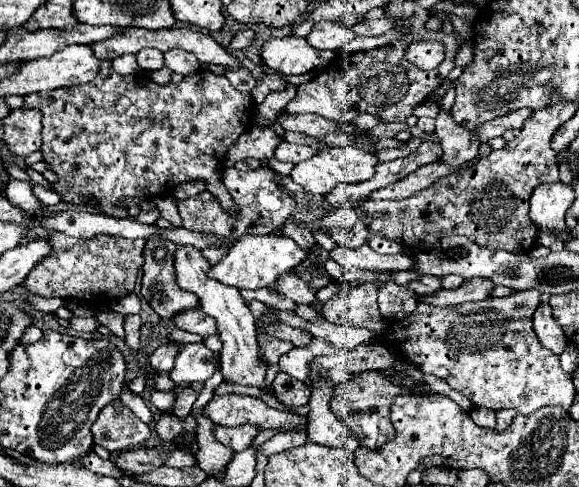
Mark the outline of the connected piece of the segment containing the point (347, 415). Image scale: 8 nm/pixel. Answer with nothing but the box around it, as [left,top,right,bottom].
[329,372,433,450]

